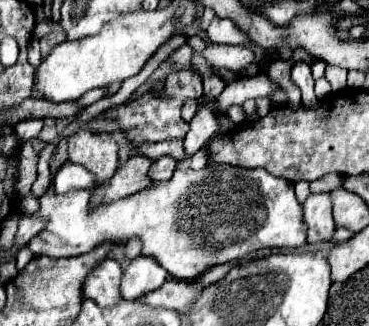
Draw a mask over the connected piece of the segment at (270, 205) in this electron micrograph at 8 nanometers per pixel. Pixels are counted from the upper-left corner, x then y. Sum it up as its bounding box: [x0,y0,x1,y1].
[28,163,306,281]

